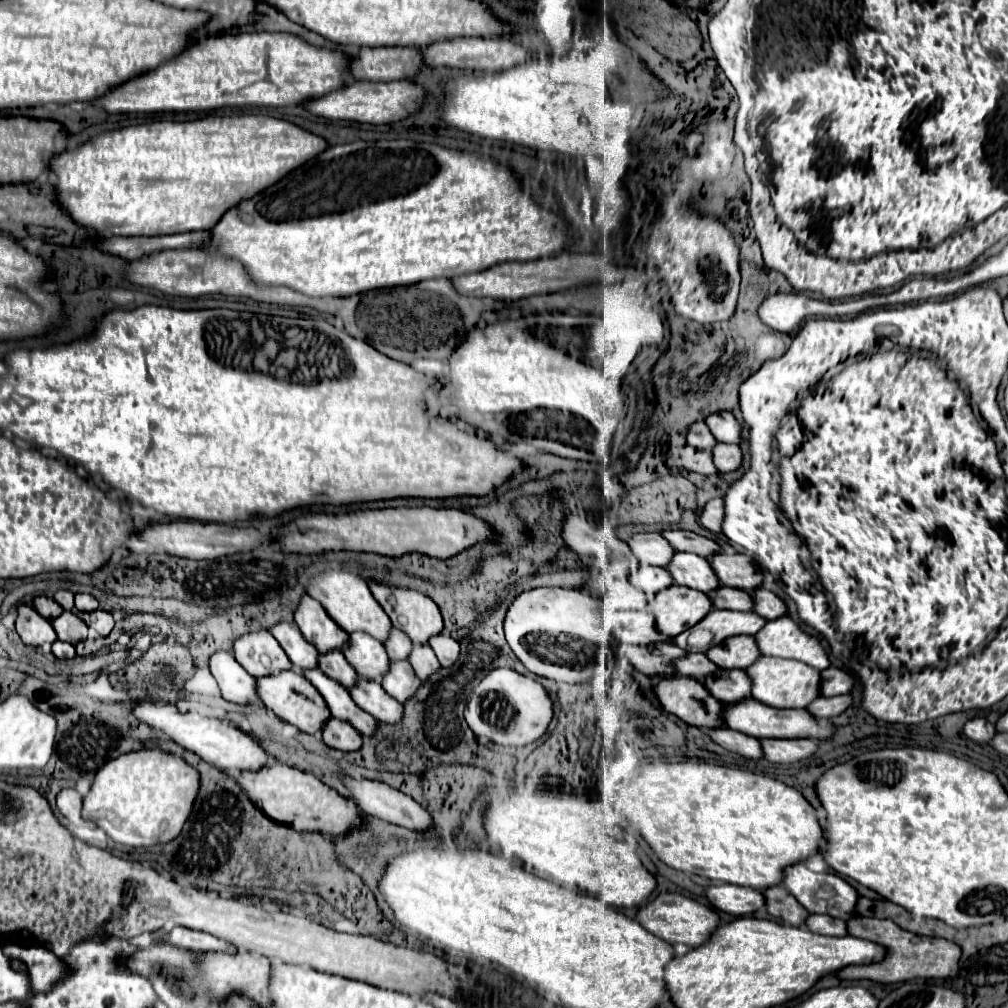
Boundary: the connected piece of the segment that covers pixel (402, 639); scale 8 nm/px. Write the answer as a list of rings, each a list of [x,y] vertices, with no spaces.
[[[392,629],[390,631],[390,641],[386,641],[386,651],[390,661],[400,661],[400,659],[408,659],[408,655],[412,653],[412,641],[406,637],[406,633],[402,633],[400,629]]]

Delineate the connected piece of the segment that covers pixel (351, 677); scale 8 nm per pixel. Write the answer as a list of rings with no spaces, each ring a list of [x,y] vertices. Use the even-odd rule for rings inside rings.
[[[340,651],[320,655],[318,667],[326,677],[332,677],[334,681],[338,681],[346,689],[352,689],[358,683],[358,673],[348,665],[346,657]]]

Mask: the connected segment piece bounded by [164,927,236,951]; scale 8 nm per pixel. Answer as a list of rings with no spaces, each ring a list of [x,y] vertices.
[[[174,927],[164,939],[168,939],[170,943],[178,945],[178,947],[188,947],[192,951],[222,951],[222,949],[230,949],[236,951],[230,943],[222,943],[218,937],[204,933],[204,931],[194,931],[188,927]]]

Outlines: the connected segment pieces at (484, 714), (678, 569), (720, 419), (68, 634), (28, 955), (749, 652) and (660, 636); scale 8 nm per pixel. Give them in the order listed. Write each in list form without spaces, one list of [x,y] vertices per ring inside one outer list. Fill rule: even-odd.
[[[494,669],[474,687],[464,717],[476,737],[486,737],[506,747],[524,747],[538,741],[548,731],[554,717],[554,703],[538,681],[514,669]]]
[[[678,553],[678,557],[670,561],[670,569],[674,569],[676,585],[698,589],[706,595],[712,595],[712,591],[720,587],[720,579],[714,575],[714,569],[706,557],[694,553]]]
[[[714,413],[706,419],[708,427],[712,429],[712,433],[716,435],[716,439],[720,439],[722,443],[742,443],[744,435],[742,435],[742,423],[740,419],[736,419],[736,415],[732,413]]]
[[[64,611],[60,617],[56,617],[52,621],[52,627],[56,629],[56,635],[60,641],[68,641],[72,645],[84,641],[88,635],[86,623],[80,617],[76,617],[72,611]]]
[[[6,945],[2,949],[6,957],[20,959],[26,963],[30,971],[30,991],[34,993],[48,993],[68,973],[68,965],[44,947]]]
[[[730,637],[722,641],[722,645],[714,645],[708,657],[716,665],[722,665],[722,669],[748,669],[762,657],[762,653],[754,637]]]
[[[634,611],[632,613],[632,625],[628,629],[622,629],[622,633],[612,633],[616,639],[632,645],[658,645],[664,641],[674,641],[674,637],[668,637],[656,629],[656,623],[650,613]]]

